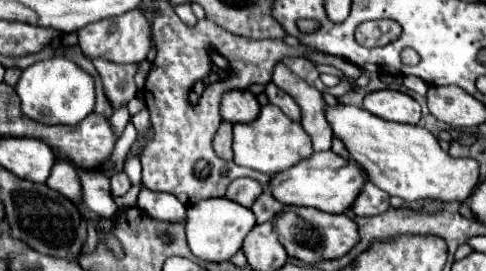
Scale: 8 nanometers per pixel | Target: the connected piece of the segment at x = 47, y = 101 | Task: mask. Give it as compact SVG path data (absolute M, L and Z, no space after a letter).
M52 56L28 66L16 84L16 92L22 100L22 112L44 124L74 126L84 120L96 104L94 78L66 56Z

